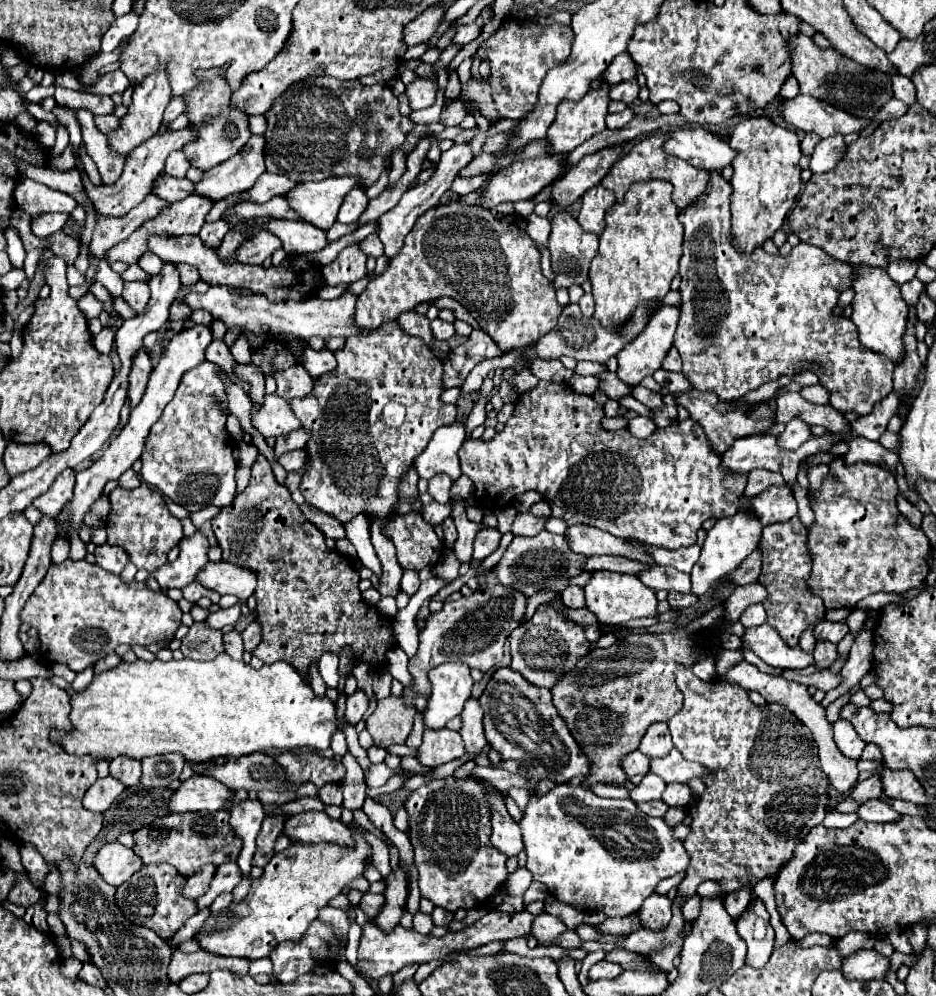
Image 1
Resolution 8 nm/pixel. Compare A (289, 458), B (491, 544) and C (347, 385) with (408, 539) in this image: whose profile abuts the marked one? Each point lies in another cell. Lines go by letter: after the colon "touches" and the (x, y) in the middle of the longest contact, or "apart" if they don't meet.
A: apart
B: apart
C: touches (392, 543)

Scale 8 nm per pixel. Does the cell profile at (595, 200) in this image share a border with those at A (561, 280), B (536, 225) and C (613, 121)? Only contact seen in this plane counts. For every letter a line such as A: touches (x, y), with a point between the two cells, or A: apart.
A: touches (584, 229)
B: apart
C: apart

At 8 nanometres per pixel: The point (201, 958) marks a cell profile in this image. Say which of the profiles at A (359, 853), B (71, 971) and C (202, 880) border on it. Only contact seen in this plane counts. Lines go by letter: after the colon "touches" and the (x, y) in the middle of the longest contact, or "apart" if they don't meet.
A: touches (224, 955)
B: apart
C: apart

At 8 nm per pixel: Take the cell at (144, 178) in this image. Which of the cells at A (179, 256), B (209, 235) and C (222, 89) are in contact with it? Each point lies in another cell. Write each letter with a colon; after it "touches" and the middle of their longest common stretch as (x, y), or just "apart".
A: apart
B: apart
C: touches (192, 139)

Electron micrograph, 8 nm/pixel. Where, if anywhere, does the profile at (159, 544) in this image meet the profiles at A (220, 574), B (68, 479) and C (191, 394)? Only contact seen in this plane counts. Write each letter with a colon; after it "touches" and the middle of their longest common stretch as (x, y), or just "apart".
A: apart
B: apart
C: touches (154, 488)

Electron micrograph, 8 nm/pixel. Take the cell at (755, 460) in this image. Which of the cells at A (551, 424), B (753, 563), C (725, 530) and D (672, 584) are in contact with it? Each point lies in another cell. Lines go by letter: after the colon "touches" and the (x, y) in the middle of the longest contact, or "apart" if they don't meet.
A: touches (727, 469)
B: apart
C: apart
D: apart

